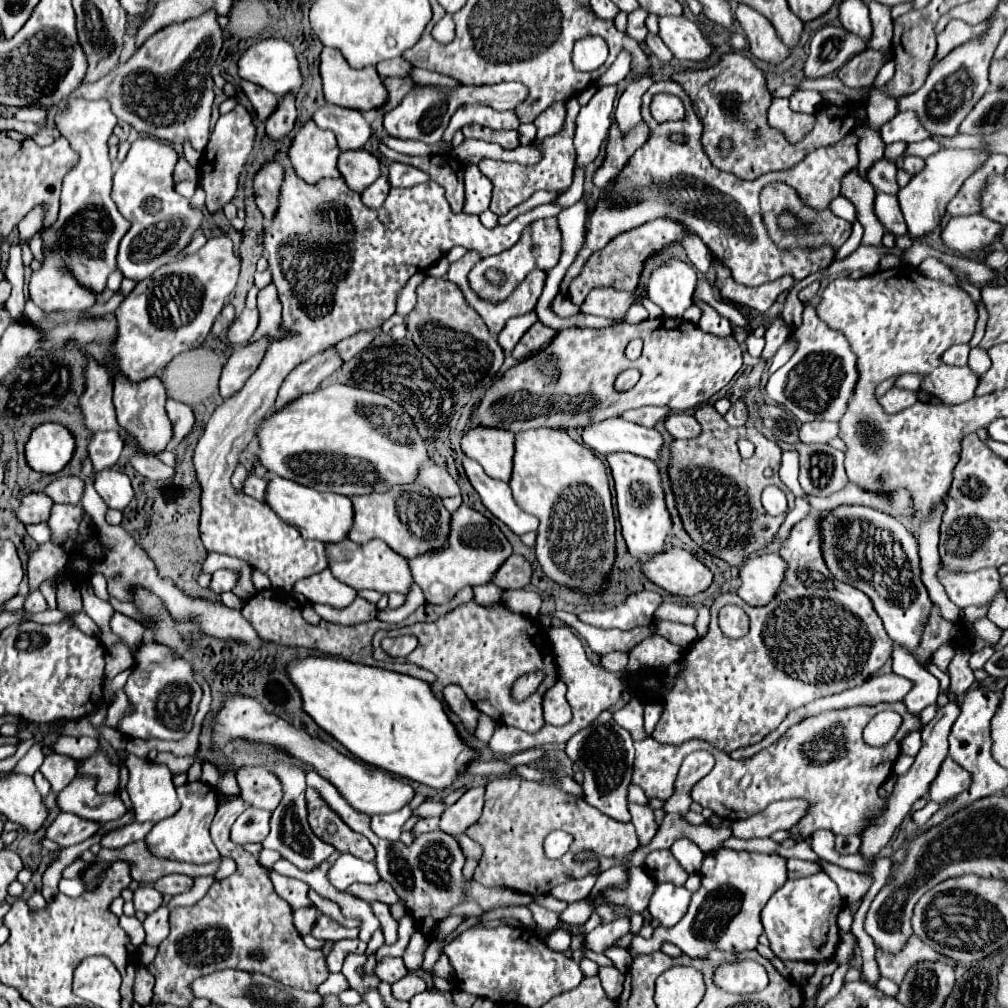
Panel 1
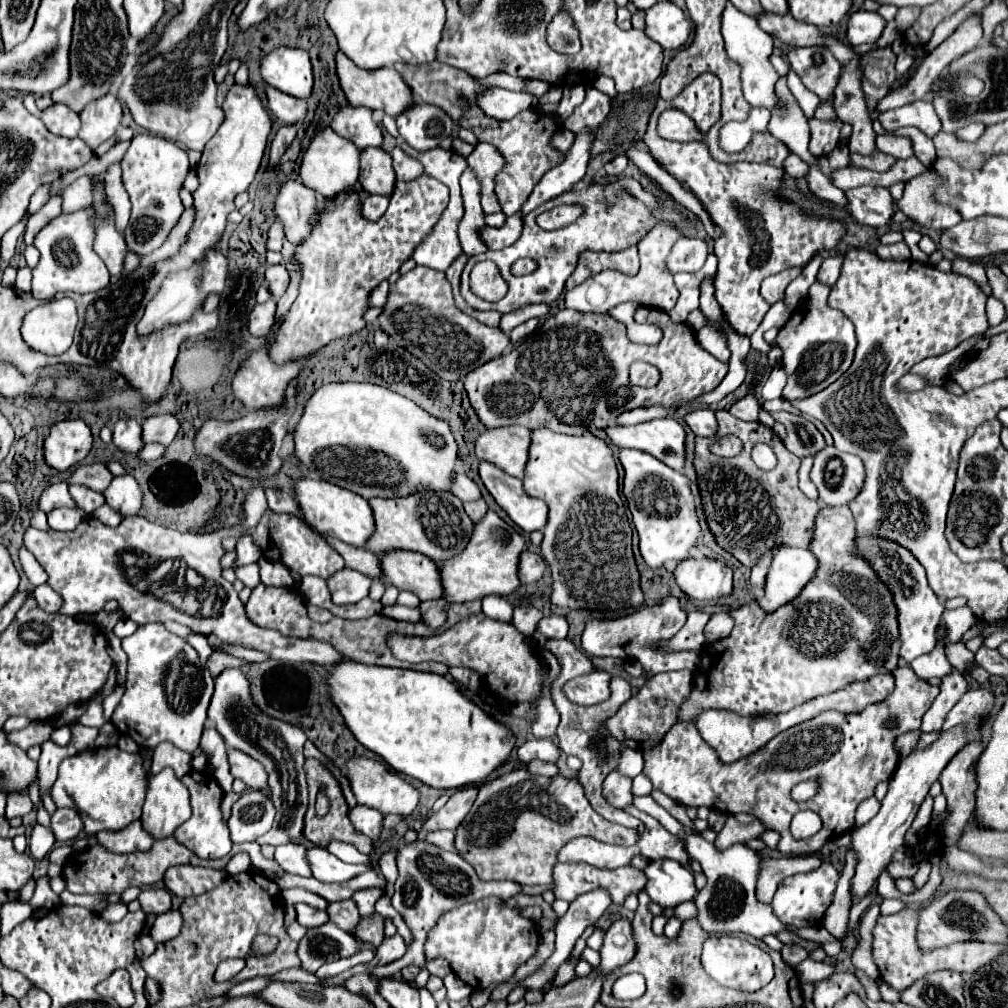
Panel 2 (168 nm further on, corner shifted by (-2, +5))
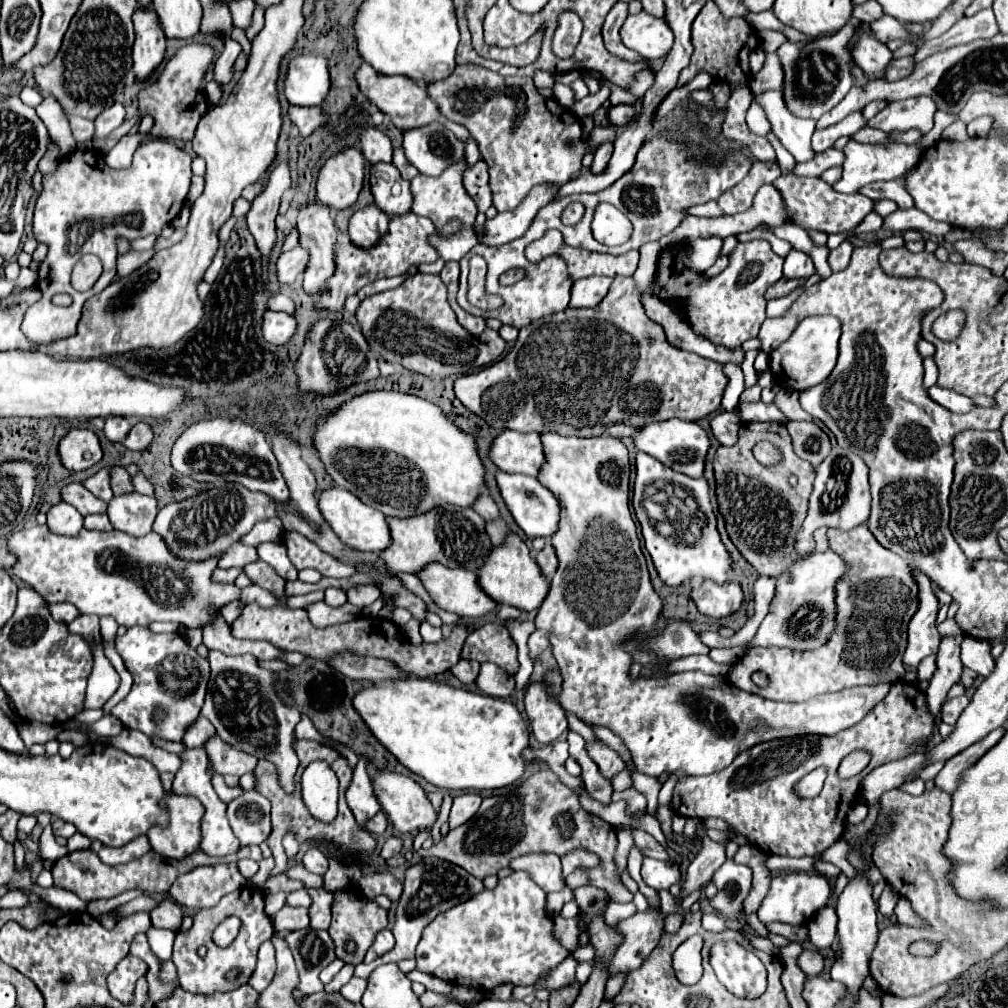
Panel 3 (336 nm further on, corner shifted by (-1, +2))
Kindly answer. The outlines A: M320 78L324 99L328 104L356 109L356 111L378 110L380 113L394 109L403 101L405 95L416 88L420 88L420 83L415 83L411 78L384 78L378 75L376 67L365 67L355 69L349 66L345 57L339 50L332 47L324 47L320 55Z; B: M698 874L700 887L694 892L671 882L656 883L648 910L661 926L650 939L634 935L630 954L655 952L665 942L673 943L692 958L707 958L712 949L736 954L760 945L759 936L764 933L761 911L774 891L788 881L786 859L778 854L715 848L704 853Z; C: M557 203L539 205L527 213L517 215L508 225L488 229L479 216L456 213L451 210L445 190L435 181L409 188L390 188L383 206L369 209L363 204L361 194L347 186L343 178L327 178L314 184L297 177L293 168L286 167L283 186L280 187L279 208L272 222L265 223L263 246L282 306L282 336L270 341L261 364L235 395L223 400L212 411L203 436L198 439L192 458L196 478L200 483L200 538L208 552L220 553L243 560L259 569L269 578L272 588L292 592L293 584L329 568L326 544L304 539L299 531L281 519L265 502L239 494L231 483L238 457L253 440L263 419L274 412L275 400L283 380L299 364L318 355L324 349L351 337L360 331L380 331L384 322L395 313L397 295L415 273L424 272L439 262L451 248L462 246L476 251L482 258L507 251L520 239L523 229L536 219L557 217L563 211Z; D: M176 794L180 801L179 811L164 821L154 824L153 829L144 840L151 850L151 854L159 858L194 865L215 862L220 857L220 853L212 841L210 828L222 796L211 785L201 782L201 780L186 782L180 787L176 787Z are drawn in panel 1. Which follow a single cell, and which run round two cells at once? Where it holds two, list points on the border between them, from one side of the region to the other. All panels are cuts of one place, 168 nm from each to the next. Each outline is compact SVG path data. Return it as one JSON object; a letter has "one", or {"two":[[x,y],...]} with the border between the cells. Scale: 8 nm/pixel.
{"A":{"two":[[384,78],[383,82],[387,90],[387,100],[377,109]]},"B":{"two":[[692,892],[684,915],[672,926],[661,926]]},"C":"one","D":"one"}

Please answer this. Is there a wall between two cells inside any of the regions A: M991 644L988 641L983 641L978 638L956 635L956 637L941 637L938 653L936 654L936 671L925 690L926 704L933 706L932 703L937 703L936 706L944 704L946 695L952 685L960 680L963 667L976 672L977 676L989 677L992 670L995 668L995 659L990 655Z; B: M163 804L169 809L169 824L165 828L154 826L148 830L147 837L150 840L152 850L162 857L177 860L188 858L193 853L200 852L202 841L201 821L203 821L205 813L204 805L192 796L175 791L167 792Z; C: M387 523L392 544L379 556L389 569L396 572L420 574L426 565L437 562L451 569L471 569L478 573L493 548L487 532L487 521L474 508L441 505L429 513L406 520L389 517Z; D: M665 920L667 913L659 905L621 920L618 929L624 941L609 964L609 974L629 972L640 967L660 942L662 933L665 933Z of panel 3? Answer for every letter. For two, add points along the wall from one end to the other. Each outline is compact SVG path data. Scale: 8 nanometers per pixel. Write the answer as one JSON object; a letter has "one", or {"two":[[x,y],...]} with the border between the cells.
{"A":{"two":[[965,636],[960,644],[960,659],[963,666]]},"B":"one","C":"one","D":"one"}

